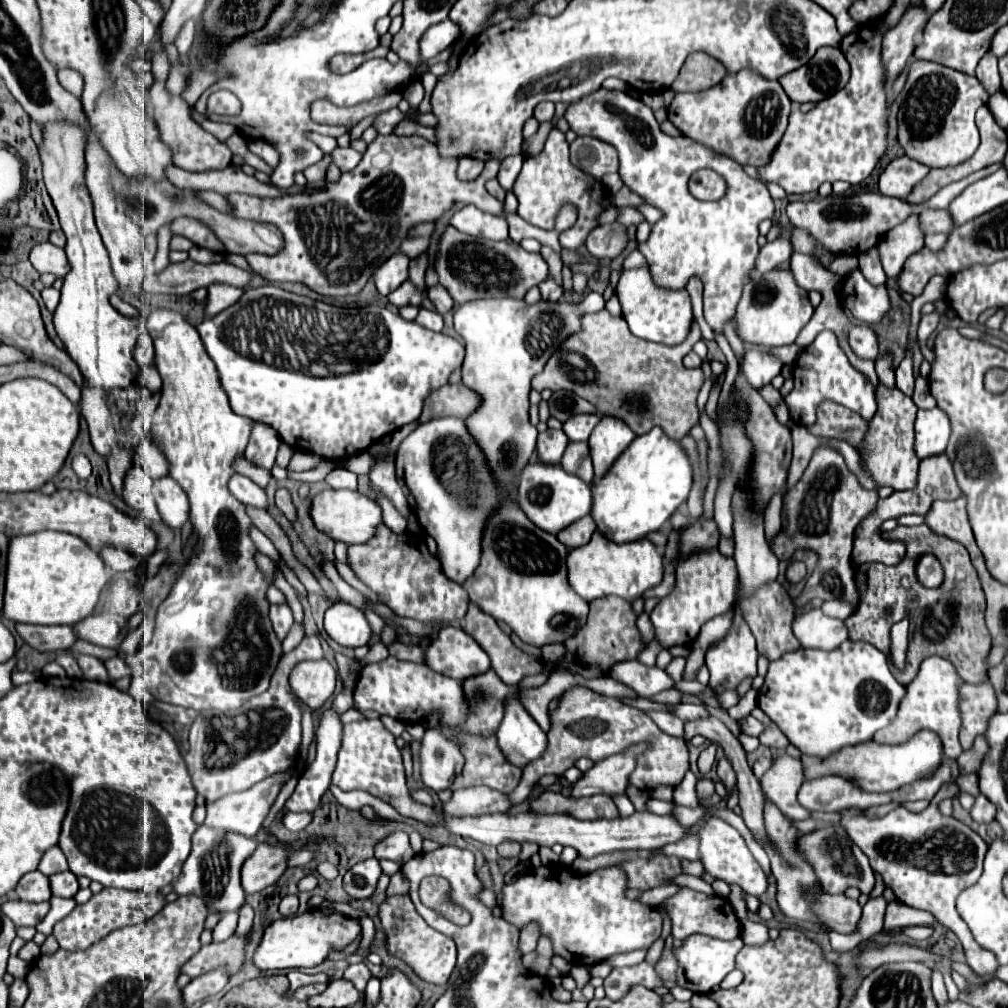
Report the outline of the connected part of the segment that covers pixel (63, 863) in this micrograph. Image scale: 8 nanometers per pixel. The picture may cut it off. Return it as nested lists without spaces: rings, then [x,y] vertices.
[[[53,846],[51,850],[45,850],[45,854],[43,854],[37,870],[39,870],[41,874],[45,874],[45,876],[51,876],[51,874],[57,874],[57,872],[69,870],[67,858],[65,858],[63,850],[61,850],[59,846]]]

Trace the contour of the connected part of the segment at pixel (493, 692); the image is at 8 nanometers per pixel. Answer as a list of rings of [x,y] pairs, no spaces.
[[[493,670],[463,680],[465,698],[471,704],[471,716],[457,730],[471,734],[493,734],[503,718],[503,700],[517,696],[517,686],[507,686]]]

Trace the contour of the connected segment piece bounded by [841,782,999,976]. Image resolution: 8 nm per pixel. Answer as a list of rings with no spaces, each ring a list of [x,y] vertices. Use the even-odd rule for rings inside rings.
[[[955,782],[943,784],[931,804],[919,814],[913,814],[907,808],[899,806],[883,818],[869,820],[861,816],[859,810],[843,810],[841,826],[847,828],[851,840],[867,854],[871,868],[881,874],[885,886],[893,890],[899,902],[917,910],[931,912],[941,924],[957,934],[971,970],[975,970],[979,976],[995,976],[999,968],[999,962],[995,962],[995,954],[991,954],[991,950],[983,950],[973,940],[967,924],[955,910],[959,892],[979,880],[983,858],[987,852],[985,840],[977,832],[973,832],[969,826],[955,820],[953,816],[939,814],[939,803],[958,793],[959,788]]]

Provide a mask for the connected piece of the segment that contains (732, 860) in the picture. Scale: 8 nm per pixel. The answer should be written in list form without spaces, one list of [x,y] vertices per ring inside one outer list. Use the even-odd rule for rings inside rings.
[[[711,818],[703,826],[699,836],[701,836],[701,862],[711,876],[721,878],[727,884],[739,884],[747,894],[753,894],[753,896],[761,896],[765,892],[767,888],[765,874],[757,864],[757,860],[753,858],[753,854],[749,852],[749,848],[745,846],[743,836],[731,824],[727,824],[721,818]]]

